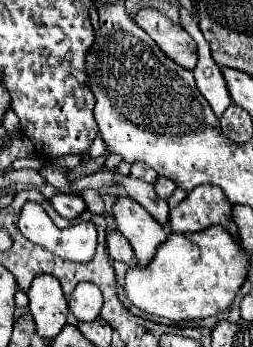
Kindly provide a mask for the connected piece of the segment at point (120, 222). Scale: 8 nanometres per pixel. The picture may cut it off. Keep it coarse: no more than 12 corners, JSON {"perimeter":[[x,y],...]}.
{"perimeter":[[115,198],[117,230],[145,264],[167,232],[141,204]]}

